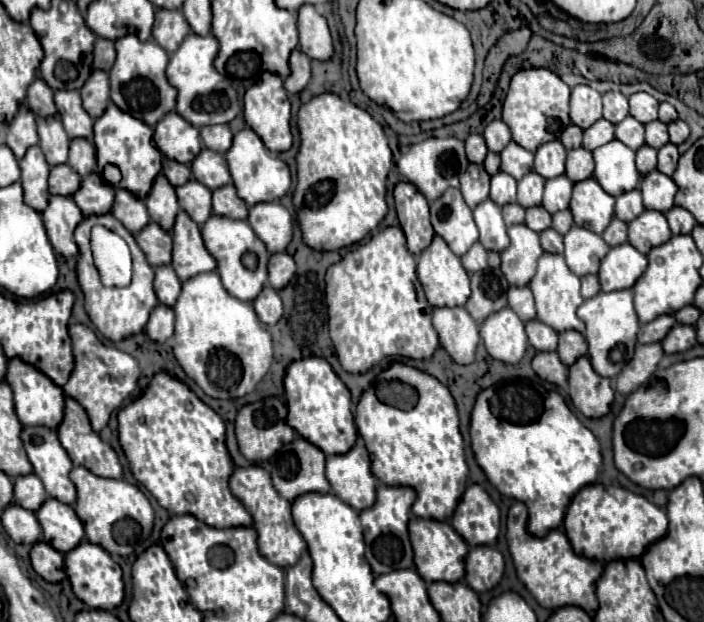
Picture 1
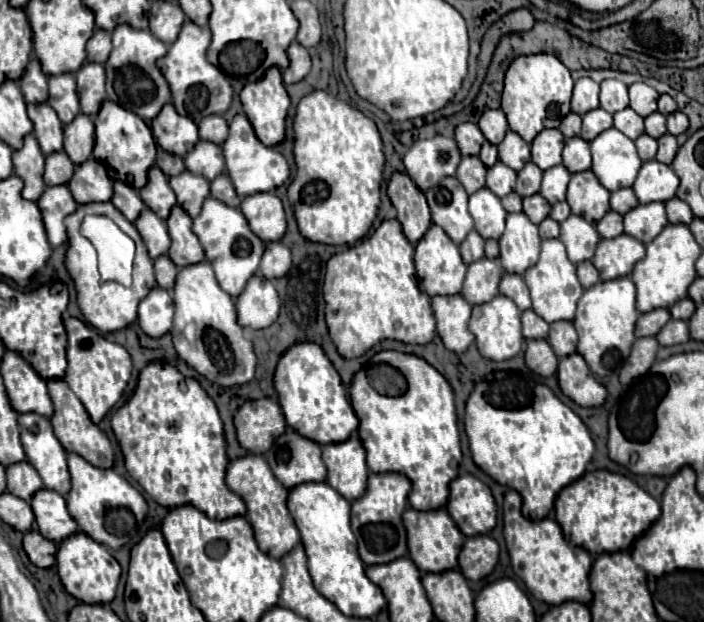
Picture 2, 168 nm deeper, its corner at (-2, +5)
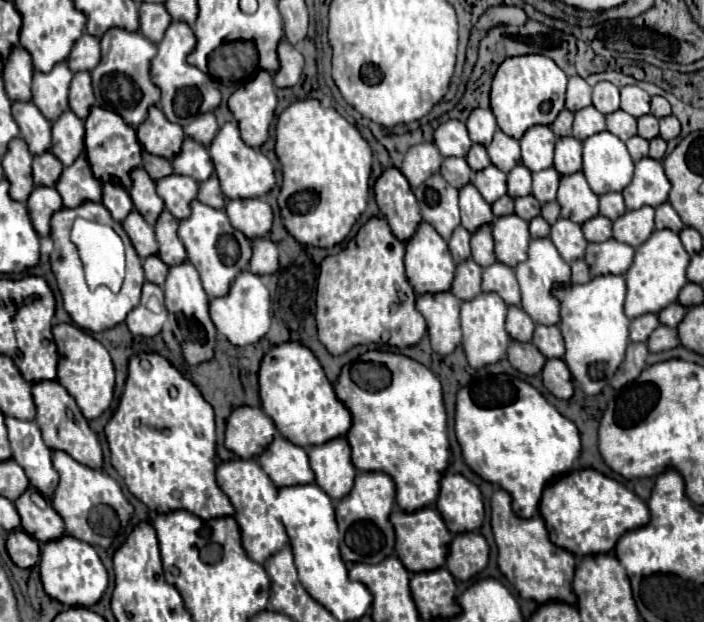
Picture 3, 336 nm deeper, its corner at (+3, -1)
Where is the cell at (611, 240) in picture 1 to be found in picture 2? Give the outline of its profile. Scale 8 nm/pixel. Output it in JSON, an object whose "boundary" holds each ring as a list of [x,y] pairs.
{"boundary":[[[609,210],[597,224],[595,224],[597,232],[601,238],[615,238],[619,234],[623,234],[623,216]]]}

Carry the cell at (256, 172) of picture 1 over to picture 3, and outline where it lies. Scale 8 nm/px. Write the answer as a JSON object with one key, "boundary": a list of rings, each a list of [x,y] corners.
{"boundary":[[[230,120],[220,128],[220,132],[212,140],[208,152],[212,156],[212,162],[214,162],[214,168],[216,168],[216,174],[220,178],[220,186],[222,186],[222,192],[226,198],[260,198],[274,188],[276,174],[274,174],[272,162],[260,150],[250,148],[240,138],[236,120]]]}

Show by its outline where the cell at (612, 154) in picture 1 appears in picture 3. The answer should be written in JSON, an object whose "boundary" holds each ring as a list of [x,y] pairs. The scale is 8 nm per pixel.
{"boundary":[[[598,132],[584,140],[584,176],[590,188],[602,196],[622,192],[634,174],[634,162],[628,148],[610,132]]]}

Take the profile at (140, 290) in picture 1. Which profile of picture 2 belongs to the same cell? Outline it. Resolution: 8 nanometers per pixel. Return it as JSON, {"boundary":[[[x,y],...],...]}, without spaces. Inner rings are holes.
{"boundary":[[[91,202],[91,204],[83,204],[83,206],[77,206],[77,210],[73,214],[69,214],[65,218],[65,228],[67,228],[67,252],[65,252],[65,266],[75,282],[75,290],[77,290],[77,304],[79,304],[79,310],[81,314],[85,316],[85,320],[97,328],[99,332],[115,332],[115,330],[121,330],[125,328],[127,324],[131,324],[133,320],[137,320],[137,306],[139,302],[149,294],[149,290],[157,284],[155,282],[155,274],[153,274],[153,260],[151,256],[147,254],[147,248],[137,232],[137,228],[111,204],[111,202]],[[87,214],[103,214],[107,218],[111,218],[125,234],[129,234],[133,238],[133,242],[137,244],[137,254],[135,254],[135,266],[133,266],[133,273],[131,274],[131,286],[125,288],[121,284],[115,284],[115,282],[99,282],[97,280],[98,259],[97,252],[87,240],[79,234],[79,226],[81,226],[81,220],[83,216]]]}

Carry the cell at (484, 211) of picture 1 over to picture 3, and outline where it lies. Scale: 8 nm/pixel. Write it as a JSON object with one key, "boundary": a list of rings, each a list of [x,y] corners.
{"boundary":[[[468,184],[460,190],[460,216],[462,216],[462,226],[470,234],[474,234],[478,228],[486,224],[492,224],[496,218],[492,206],[486,204],[486,200],[482,200],[474,184]]]}

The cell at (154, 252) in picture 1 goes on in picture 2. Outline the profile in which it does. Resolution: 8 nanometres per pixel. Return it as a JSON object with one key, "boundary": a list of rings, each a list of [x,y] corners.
{"boundary":[[[145,208],[139,214],[139,218],[135,220],[135,228],[139,230],[151,258],[167,254],[167,250],[171,246],[171,236],[167,232],[165,222],[161,218],[157,218],[149,208]]]}

